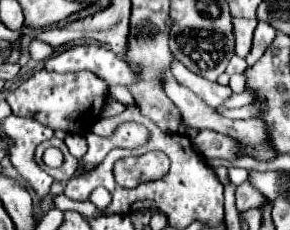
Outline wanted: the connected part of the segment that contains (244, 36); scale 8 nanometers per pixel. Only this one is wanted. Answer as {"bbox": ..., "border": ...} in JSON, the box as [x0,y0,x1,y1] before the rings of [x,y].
{"bbox":[232,17,258,57],"border":[[[234,17],[234,19],[232,19],[234,39],[236,39],[234,53],[236,53],[238,57],[246,57],[246,55],[248,55],[250,45],[252,45],[252,33],[254,33],[256,23],[258,23],[256,19],[240,19],[240,17]]]}

